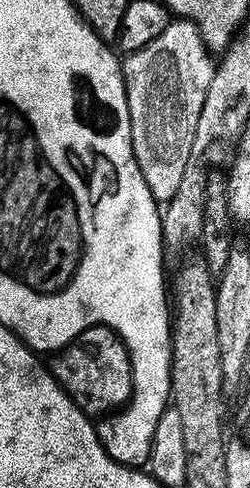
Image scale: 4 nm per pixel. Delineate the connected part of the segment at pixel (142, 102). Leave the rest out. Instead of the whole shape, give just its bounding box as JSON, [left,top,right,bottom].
[121,18,216,201]

